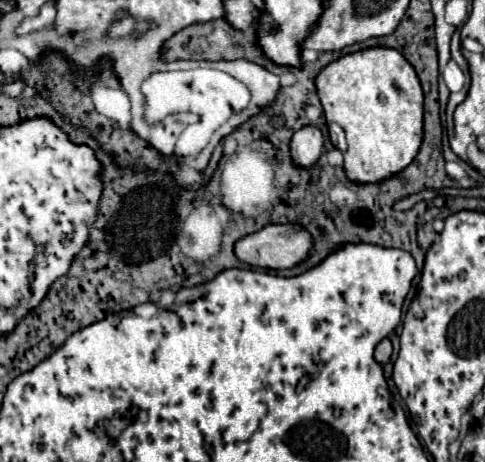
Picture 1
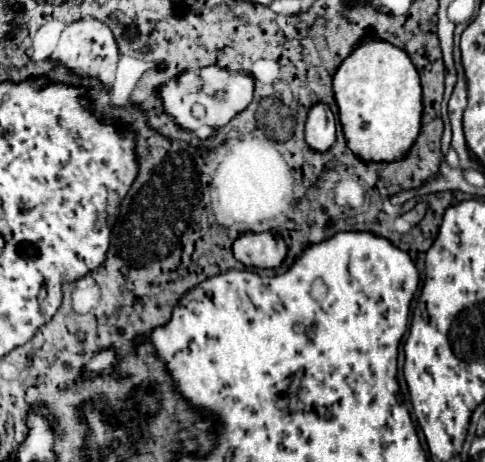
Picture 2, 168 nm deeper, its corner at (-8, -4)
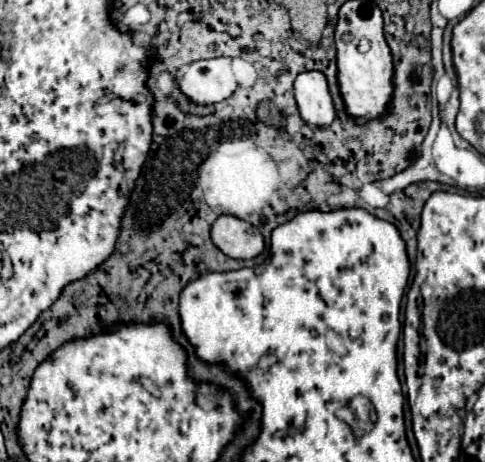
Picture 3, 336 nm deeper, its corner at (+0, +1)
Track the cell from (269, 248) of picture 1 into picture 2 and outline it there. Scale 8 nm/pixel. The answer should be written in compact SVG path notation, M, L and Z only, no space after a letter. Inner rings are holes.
M276 232L242 234L234 242L232 250L236 260L252 268L278 268L288 254L288 246L284 238Z

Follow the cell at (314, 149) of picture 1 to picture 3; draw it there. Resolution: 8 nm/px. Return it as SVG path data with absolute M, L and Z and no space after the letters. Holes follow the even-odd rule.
M304 71L294 81L296 103L306 123L316 127L328 127L334 117L334 103L328 89L328 81L322 71Z

